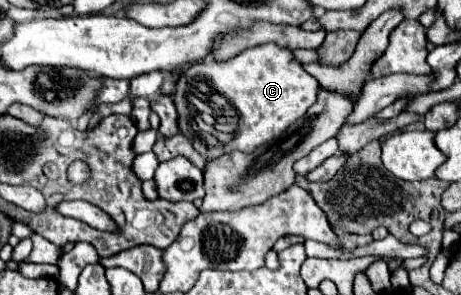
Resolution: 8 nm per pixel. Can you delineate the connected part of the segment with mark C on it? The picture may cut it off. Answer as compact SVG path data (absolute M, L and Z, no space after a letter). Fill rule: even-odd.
M279 45L251 47L223 63L215 63L215 61L201 63L201 79L207 81L215 93L219 93L227 101L231 101L231 105L239 113L239 125L237 125L235 137L221 147L207 147L207 145L203 145L201 139L193 137L193 133L189 129L191 115L189 115L189 103L185 99L187 95L183 93L183 95L175 97L175 103L179 107L179 129L185 137L191 139L193 147L205 159L221 157L221 155L225 155L225 151L229 153L233 149L251 153L259 145L279 137L289 125L293 125L299 117L305 115L305 111L317 101L317 91L319 91L317 79L311 77L309 73L305 73L303 65L293 57L293 53L289 49L281 49Z

